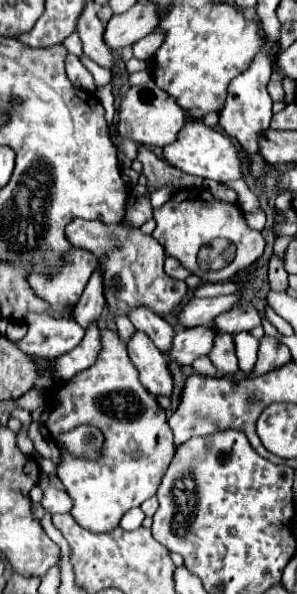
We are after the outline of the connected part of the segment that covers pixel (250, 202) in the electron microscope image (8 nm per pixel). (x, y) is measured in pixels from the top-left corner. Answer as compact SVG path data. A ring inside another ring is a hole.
M244 179L230 181L228 185L238 193L238 207L240 207L244 213L256 213L256 211L260 209L260 203L258 203L256 195L248 189L248 185L244 183Z

